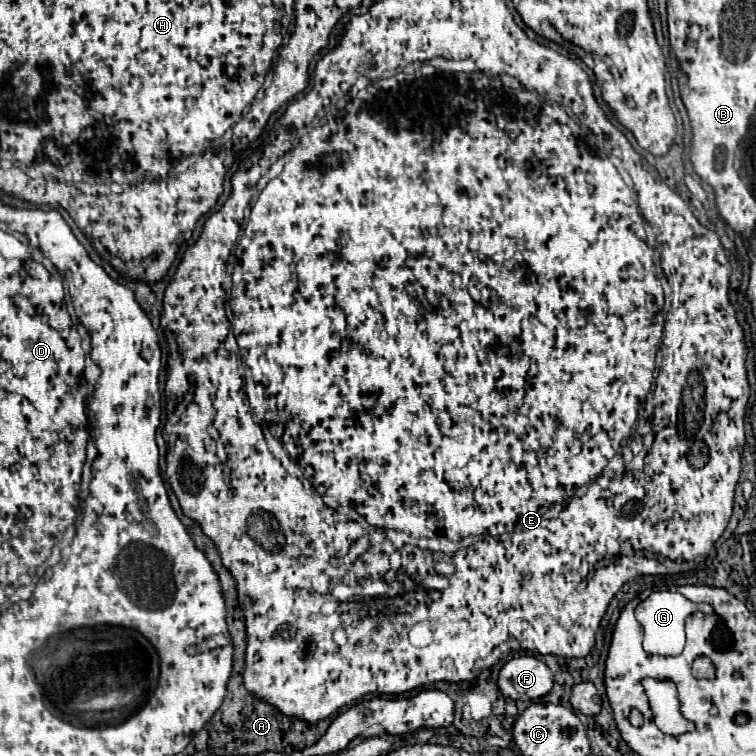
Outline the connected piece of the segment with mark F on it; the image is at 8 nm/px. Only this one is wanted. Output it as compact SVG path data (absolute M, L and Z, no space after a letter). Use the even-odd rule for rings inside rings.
M534 656L512 658L498 676L500 692L512 700L538 700L546 696L552 686L554 676L550 668Z

